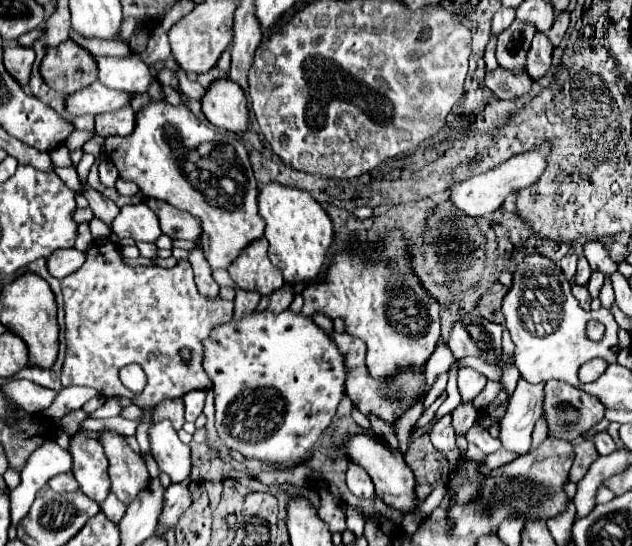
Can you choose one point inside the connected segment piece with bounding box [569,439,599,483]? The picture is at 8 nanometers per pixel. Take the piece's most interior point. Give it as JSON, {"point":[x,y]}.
{"point":[585,454]}

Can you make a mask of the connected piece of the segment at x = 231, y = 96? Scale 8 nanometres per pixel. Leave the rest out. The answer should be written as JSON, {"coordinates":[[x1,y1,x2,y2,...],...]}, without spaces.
{"coordinates":[[231,79,213,81,207,87,201,105,211,125,231,133,243,133,247,129,247,99,243,89,237,87,237,83,233,83]]}

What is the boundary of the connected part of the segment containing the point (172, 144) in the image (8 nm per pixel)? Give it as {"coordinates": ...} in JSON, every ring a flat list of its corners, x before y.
{"coordinates":[[151,101,141,113,137,113,135,131,129,137,107,137,105,151,111,153,111,161,119,169,119,177,123,181,135,183,151,199,167,201,173,207,201,219,203,237,199,245,211,269,229,269,229,265,241,255,241,251,249,243,263,237,265,221,257,209,259,191,243,143,231,133,203,125,183,103,169,105,167,101]]}

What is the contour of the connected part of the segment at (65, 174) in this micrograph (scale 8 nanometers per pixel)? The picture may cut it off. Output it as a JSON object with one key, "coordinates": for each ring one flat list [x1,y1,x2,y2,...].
{"coordinates":[[55,167,54,172,63,180,63,182,70,189,76,191,77,193,82,192,81,181,74,167,69,168]]}

